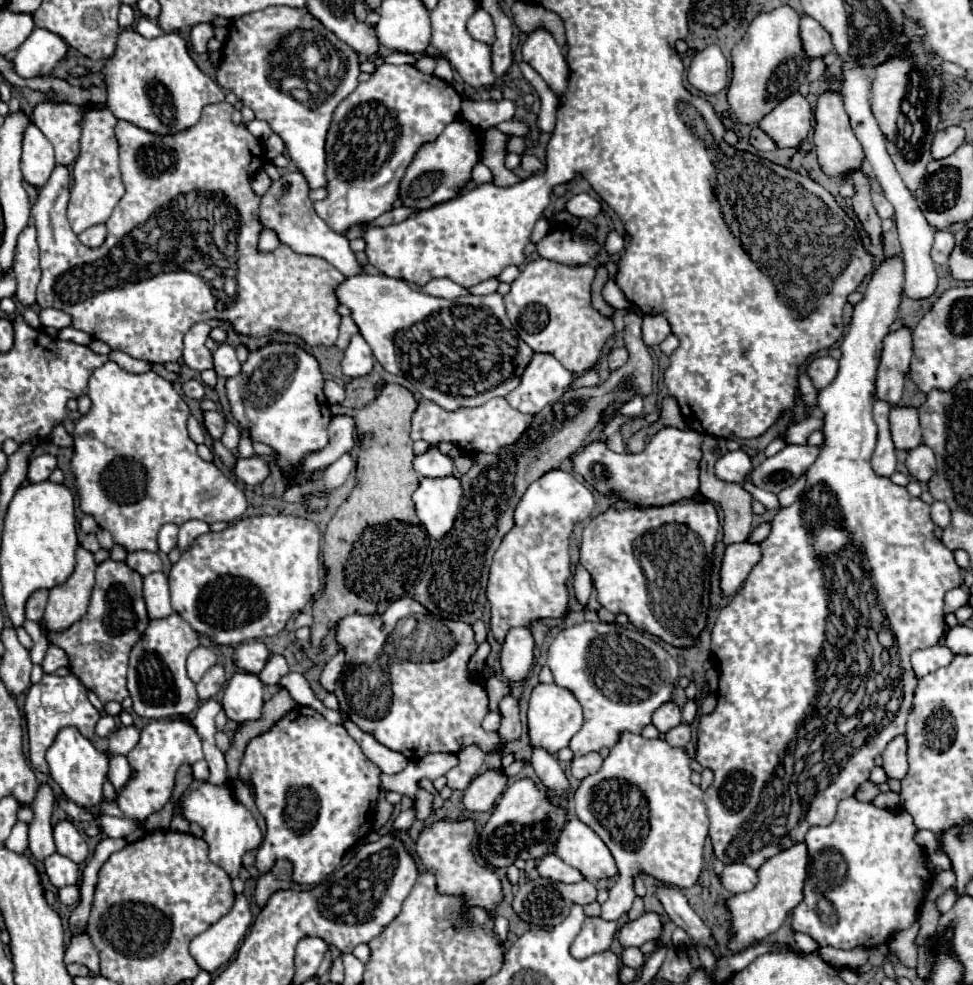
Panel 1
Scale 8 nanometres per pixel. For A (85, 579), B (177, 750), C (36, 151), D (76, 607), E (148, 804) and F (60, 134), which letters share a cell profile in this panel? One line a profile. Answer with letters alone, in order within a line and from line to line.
A D
B E
C
F

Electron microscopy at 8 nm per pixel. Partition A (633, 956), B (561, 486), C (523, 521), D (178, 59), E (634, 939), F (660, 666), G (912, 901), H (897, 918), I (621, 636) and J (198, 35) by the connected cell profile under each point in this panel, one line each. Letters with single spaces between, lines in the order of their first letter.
A
B C
D
E
F I
G H
J

